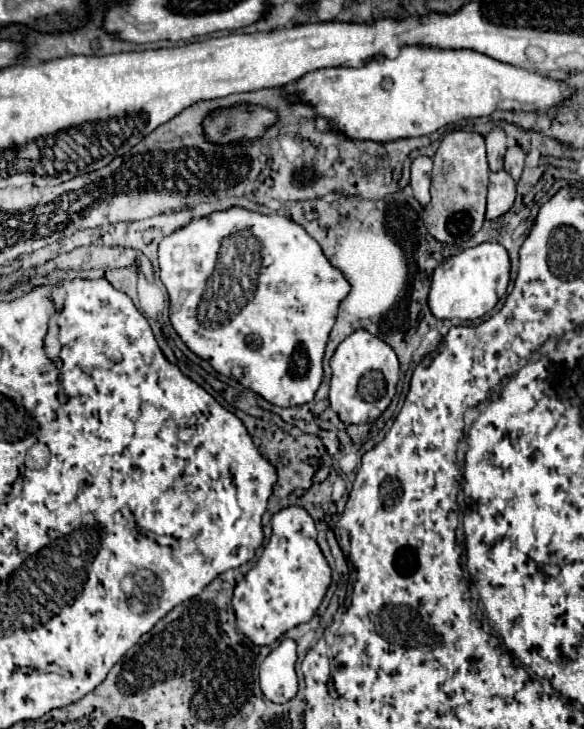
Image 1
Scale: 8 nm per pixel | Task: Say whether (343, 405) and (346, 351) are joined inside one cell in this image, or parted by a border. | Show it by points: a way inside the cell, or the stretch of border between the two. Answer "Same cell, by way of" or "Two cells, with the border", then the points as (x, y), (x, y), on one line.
Same cell, by way of (353, 357)

